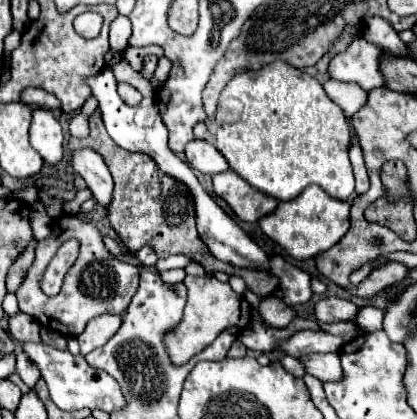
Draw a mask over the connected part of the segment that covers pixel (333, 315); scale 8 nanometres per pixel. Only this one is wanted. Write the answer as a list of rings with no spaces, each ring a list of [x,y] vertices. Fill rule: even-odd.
[[[323,298],[315,304],[315,316],[319,322],[343,322],[353,320],[357,306],[343,298]]]

